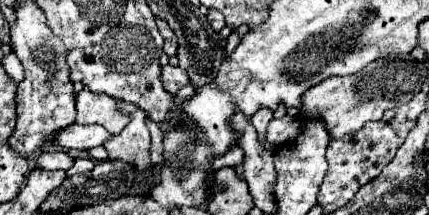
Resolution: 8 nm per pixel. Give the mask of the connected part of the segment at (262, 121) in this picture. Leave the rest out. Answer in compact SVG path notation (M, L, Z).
M260 110L260 112L256 112L254 116L252 116L252 126L256 128L256 132L258 132L258 140L260 140L260 144L268 150L268 152L274 152L276 148L272 146L272 144L266 144L266 128L268 128L268 122L272 120L272 112L270 110Z

